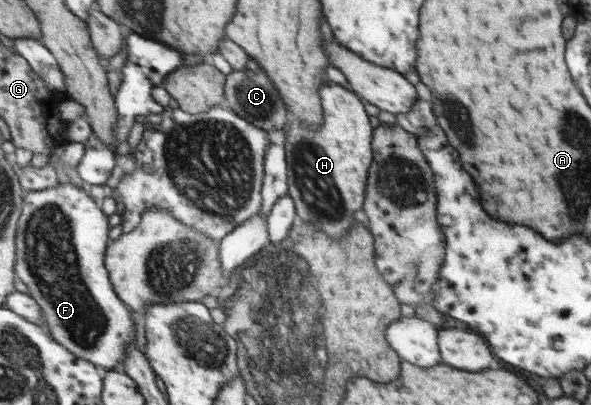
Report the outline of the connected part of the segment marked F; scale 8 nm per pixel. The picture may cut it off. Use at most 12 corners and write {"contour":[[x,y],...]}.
{"contour":[[69,181],[29,192],[17,279],[71,353],[123,369],[135,323],[109,217]]}

